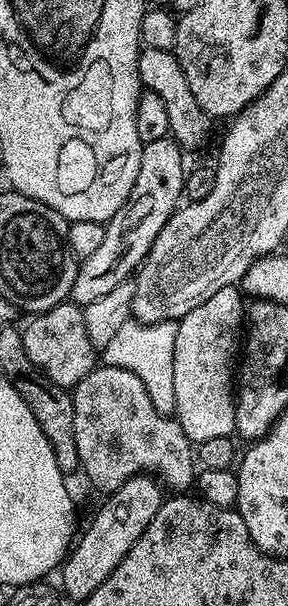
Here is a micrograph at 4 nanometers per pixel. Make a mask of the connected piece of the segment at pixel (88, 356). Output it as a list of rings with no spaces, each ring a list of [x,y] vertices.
[[[66,300],[50,311],[35,314],[29,321],[32,322],[22,329],[22,347],[26,347],[26,355],[30,363],[34,363],[34,367],[38,367],[41,373],[46,375],[46,379],[50,379],[50,383],[71,390],[86,375],[90,375],[92,369],[97,368],[98,350],[90,343],[90,335],[86,335],[86,319],[81,306]]]

